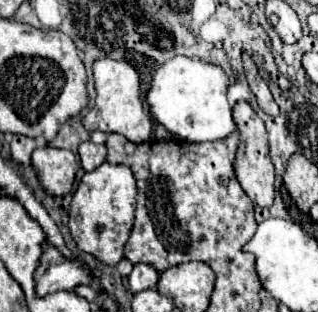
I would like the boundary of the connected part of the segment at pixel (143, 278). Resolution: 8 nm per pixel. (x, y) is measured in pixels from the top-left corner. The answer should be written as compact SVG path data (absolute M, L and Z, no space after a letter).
M135 264L133 272L129 274L129 290L133 294L147 288L155 288L157 282L159 282L159 272L151 264Z

